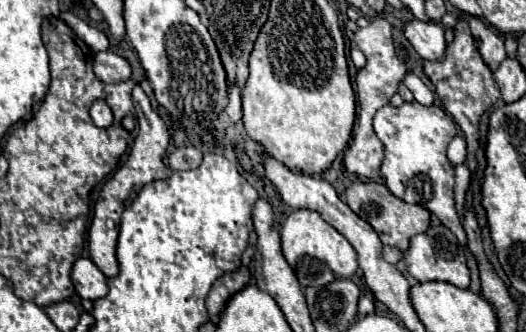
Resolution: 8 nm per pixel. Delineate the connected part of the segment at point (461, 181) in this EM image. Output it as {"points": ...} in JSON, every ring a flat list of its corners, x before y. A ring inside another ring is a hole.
{"points":[[465,164,457,166,455,168,455,208,457,208,459,218,461,218,461,214,465,214,465,196,467,196,469,180,471,180,469,168]]}

